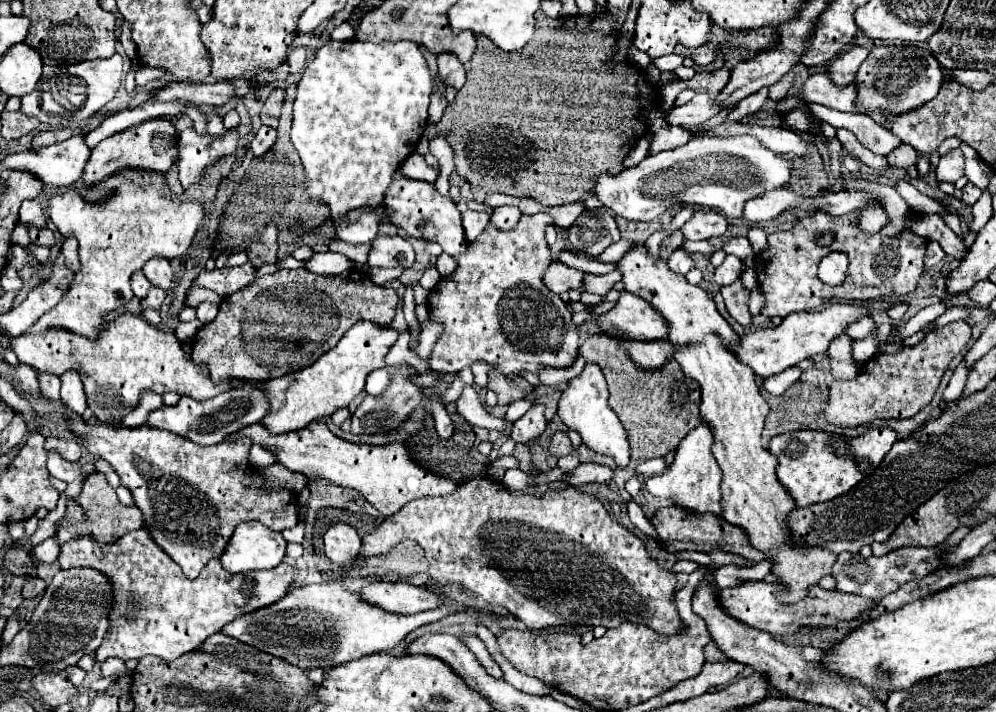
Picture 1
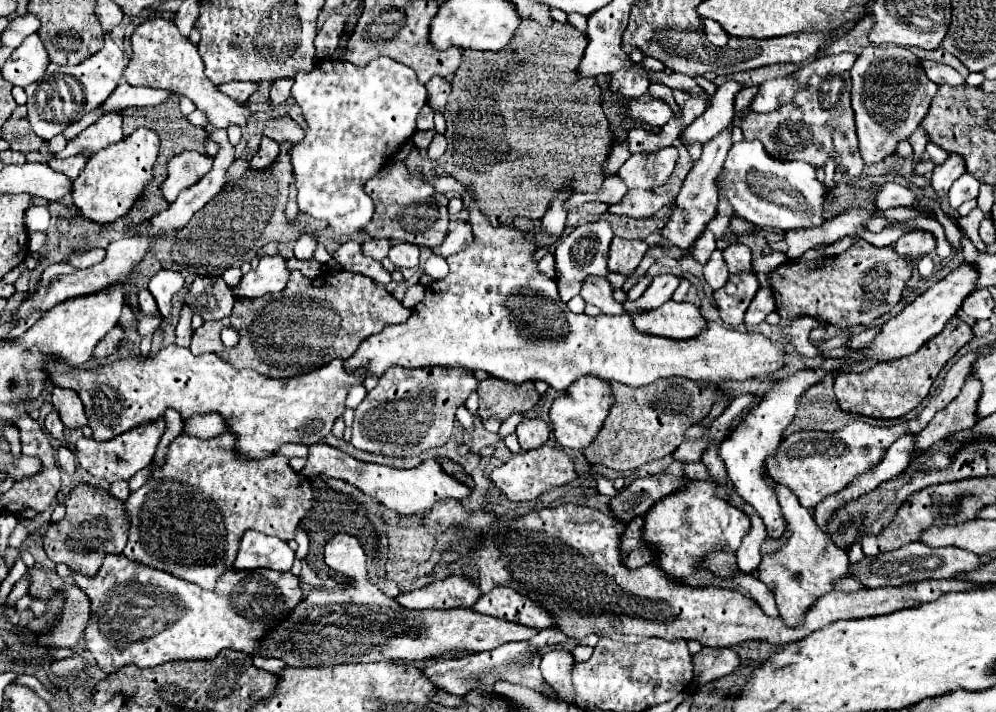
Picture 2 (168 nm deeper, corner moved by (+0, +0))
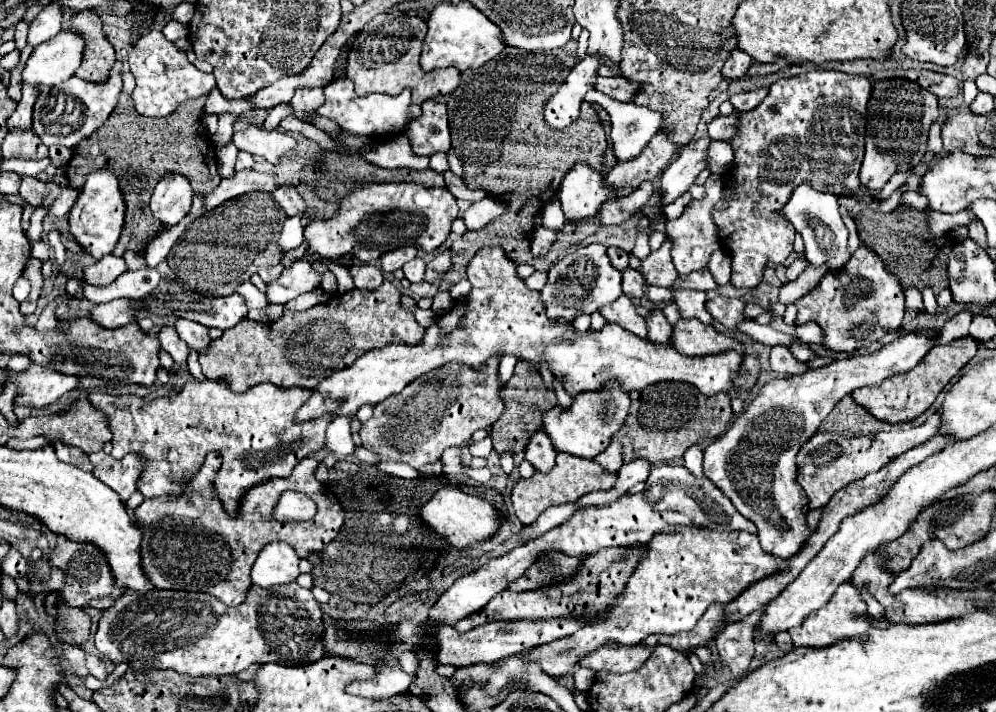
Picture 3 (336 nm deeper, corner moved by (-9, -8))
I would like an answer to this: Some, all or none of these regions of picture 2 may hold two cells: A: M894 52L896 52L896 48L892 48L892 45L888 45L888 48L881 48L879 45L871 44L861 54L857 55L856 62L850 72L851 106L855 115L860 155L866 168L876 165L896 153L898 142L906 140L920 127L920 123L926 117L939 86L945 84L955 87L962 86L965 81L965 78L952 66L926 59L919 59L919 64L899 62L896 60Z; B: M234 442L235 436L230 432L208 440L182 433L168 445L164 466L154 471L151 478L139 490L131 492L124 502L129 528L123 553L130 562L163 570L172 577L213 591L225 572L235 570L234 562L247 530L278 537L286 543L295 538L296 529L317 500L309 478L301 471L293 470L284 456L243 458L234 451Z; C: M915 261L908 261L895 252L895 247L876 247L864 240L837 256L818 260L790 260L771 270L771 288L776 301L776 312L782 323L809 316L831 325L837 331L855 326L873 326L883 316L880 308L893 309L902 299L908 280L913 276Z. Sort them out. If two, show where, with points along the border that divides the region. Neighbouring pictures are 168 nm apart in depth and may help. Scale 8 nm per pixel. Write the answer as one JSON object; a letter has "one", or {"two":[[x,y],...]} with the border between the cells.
{"A":{"two":[[920,64],[923,72],[938,87]]},"B":"one","C":"one"}

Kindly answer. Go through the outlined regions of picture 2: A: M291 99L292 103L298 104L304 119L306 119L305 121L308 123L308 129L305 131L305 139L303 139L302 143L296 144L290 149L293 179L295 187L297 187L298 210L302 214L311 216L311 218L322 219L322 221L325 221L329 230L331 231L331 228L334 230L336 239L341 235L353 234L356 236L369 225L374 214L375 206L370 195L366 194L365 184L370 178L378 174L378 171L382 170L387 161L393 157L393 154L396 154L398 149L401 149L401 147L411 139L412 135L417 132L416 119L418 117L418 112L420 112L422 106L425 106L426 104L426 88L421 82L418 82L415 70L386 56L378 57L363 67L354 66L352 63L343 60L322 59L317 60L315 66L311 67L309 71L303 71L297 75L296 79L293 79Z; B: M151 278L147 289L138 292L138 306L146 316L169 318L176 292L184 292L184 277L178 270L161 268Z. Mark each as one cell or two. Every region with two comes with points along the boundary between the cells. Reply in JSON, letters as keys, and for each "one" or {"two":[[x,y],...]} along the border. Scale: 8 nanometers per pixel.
{"A":"one","B":{"two":[[147,288],[154,299],[154,304],[161,317]]}}

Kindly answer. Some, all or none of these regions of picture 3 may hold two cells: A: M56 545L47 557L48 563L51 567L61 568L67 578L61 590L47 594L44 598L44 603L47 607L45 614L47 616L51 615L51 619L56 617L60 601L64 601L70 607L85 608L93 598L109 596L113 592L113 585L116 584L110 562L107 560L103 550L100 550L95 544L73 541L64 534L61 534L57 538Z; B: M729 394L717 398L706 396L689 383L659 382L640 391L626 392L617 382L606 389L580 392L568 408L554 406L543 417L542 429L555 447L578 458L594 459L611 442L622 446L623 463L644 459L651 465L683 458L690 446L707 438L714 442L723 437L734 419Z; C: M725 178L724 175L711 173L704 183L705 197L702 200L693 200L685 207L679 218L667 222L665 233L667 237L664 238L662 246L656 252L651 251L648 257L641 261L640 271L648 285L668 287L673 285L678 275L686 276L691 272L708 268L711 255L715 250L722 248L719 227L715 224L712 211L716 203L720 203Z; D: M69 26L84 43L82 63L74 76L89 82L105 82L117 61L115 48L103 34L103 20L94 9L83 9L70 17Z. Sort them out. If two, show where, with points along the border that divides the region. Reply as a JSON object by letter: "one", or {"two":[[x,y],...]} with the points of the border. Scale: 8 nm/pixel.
{"A":"one","B":{"two":[[628,393],[630,403],[627,414],[620,427],[612,435],[612,441]]},"C":{"two":[[667,237],[669,236],[673,239],[672,256],[674,268],[678,274]]},"D":"one"}

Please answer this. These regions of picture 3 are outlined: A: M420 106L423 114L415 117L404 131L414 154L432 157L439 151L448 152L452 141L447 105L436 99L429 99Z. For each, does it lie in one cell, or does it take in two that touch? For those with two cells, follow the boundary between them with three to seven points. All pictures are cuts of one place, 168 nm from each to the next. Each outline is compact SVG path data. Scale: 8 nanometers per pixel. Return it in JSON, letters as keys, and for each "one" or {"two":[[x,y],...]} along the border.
{"A":"one"}

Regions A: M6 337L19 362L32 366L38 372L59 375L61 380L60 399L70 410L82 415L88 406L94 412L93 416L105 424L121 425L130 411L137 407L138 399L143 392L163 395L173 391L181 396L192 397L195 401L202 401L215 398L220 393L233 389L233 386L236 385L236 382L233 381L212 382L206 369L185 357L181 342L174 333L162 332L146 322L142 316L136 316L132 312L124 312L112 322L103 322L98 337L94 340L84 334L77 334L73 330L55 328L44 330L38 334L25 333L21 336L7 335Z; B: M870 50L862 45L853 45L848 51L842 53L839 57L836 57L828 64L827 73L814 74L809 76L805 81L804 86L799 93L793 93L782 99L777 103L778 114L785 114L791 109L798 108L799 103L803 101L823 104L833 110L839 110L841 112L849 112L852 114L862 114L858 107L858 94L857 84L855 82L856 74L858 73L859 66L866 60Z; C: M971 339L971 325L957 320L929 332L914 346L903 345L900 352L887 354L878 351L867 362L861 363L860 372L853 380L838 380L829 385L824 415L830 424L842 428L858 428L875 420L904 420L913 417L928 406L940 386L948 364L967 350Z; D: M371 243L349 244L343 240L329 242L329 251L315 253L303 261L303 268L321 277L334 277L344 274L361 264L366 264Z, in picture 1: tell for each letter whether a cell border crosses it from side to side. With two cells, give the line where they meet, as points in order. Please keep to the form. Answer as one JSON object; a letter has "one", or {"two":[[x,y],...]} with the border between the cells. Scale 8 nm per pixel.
{"A":{"two":[[59,375],[71,368],[75,368],[78,371],[81,376],[87,405]]},"B":{"two":[[826,74],[839,85],[845,85],[854,81]]},"C":"one","D":{"two":[[329,251],[345,255],[356,265]]}}

